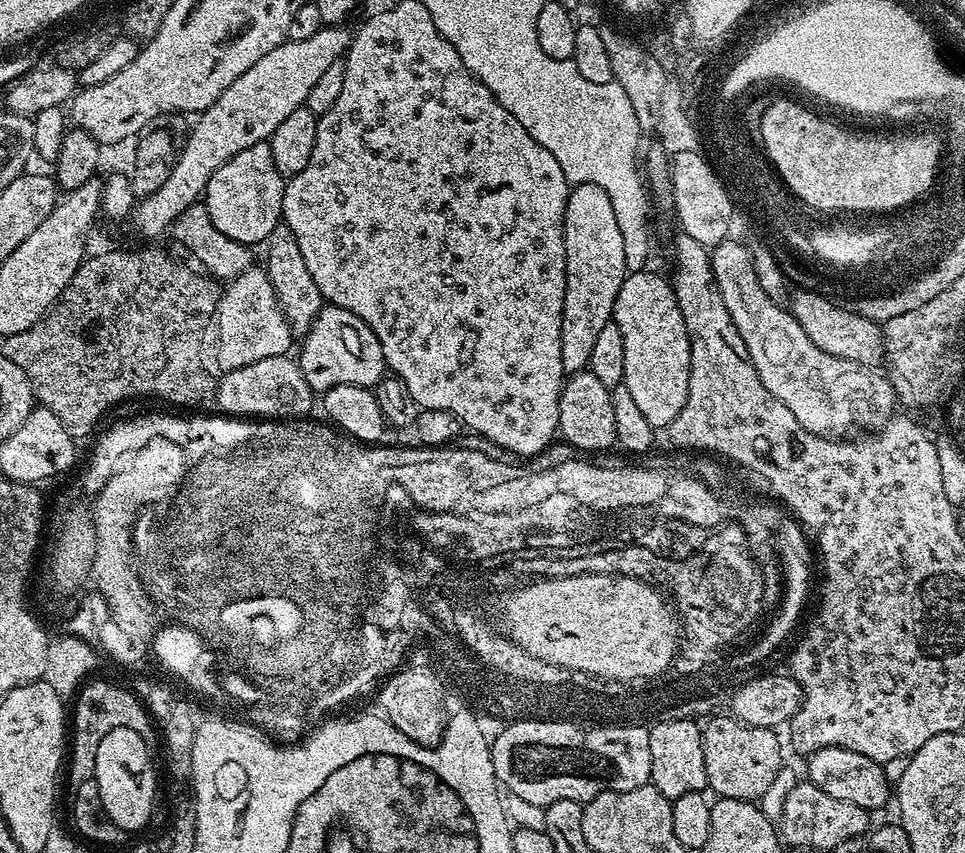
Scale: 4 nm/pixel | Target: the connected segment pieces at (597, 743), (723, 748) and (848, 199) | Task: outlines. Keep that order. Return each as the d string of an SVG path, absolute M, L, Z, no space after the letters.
M569 723L559 724L518 724L514 728L501 727L491 741L492 761L497 781L511 795L525 799L547 808L559 800L593 800L603 792L625 792L649 783L650 770L650 734L642 726L625 727L615 731L584 733L573 731Z
M731 714L718 715L713 715L713 720L703 725L700 734L708 788L716 791L717 797L759 801L759 796L771 790L780 772L780 740L776 737L777 733L770 728L743 724Z
M776 100L762 114L761 142L768 162L793 197L820 214L889 214L916 202L942 164L942 140L928 132L867 136L807 112L792 100Z

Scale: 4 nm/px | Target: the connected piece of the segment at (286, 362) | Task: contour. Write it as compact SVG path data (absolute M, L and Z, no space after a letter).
M291 355L262 358L250 366L229 368L223 375L214 393L221 413L233 418L304 418L311 413L313 390Z

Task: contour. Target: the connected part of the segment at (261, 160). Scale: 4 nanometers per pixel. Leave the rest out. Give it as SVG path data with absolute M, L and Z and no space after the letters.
M268 143L255 144L250 150L242 150L242 154L234 154L230 162L213 174L202 203L214 226L222 230L226 238L234 238L234 242L249 246L263 245L270 230L281 223L285 183L285 177L278 174L278 166L274 166L274 154L270 154Z

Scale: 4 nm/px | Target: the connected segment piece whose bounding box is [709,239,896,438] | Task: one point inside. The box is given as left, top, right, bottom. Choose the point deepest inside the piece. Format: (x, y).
(830, 396)

